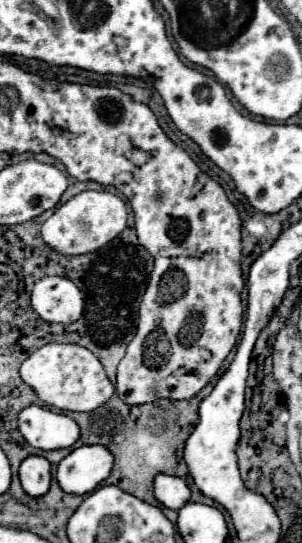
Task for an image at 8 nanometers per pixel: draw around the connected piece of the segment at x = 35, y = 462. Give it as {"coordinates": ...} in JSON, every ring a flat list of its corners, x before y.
{"coordinates":[[27,457,19,467,23,491,31,497,41,497,51,485,51,465,43,457]]}

